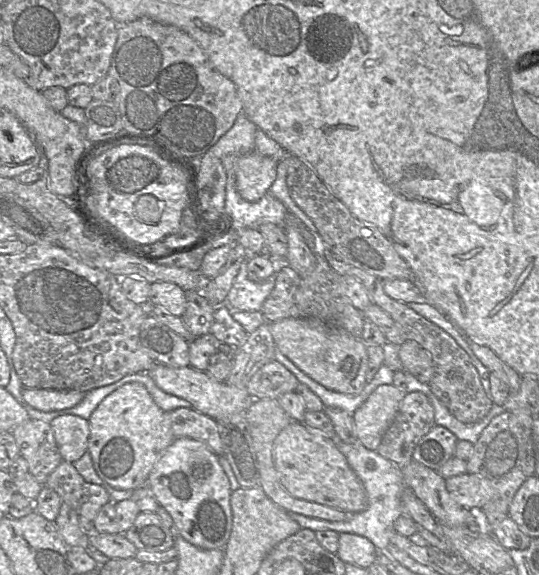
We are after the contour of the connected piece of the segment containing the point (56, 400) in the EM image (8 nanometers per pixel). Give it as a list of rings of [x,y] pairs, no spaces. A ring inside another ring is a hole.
[[[23,388],[24,400],[33,408],[43,411],[58,411],[76,406],[85,396],[74,390],[29,389]]]

